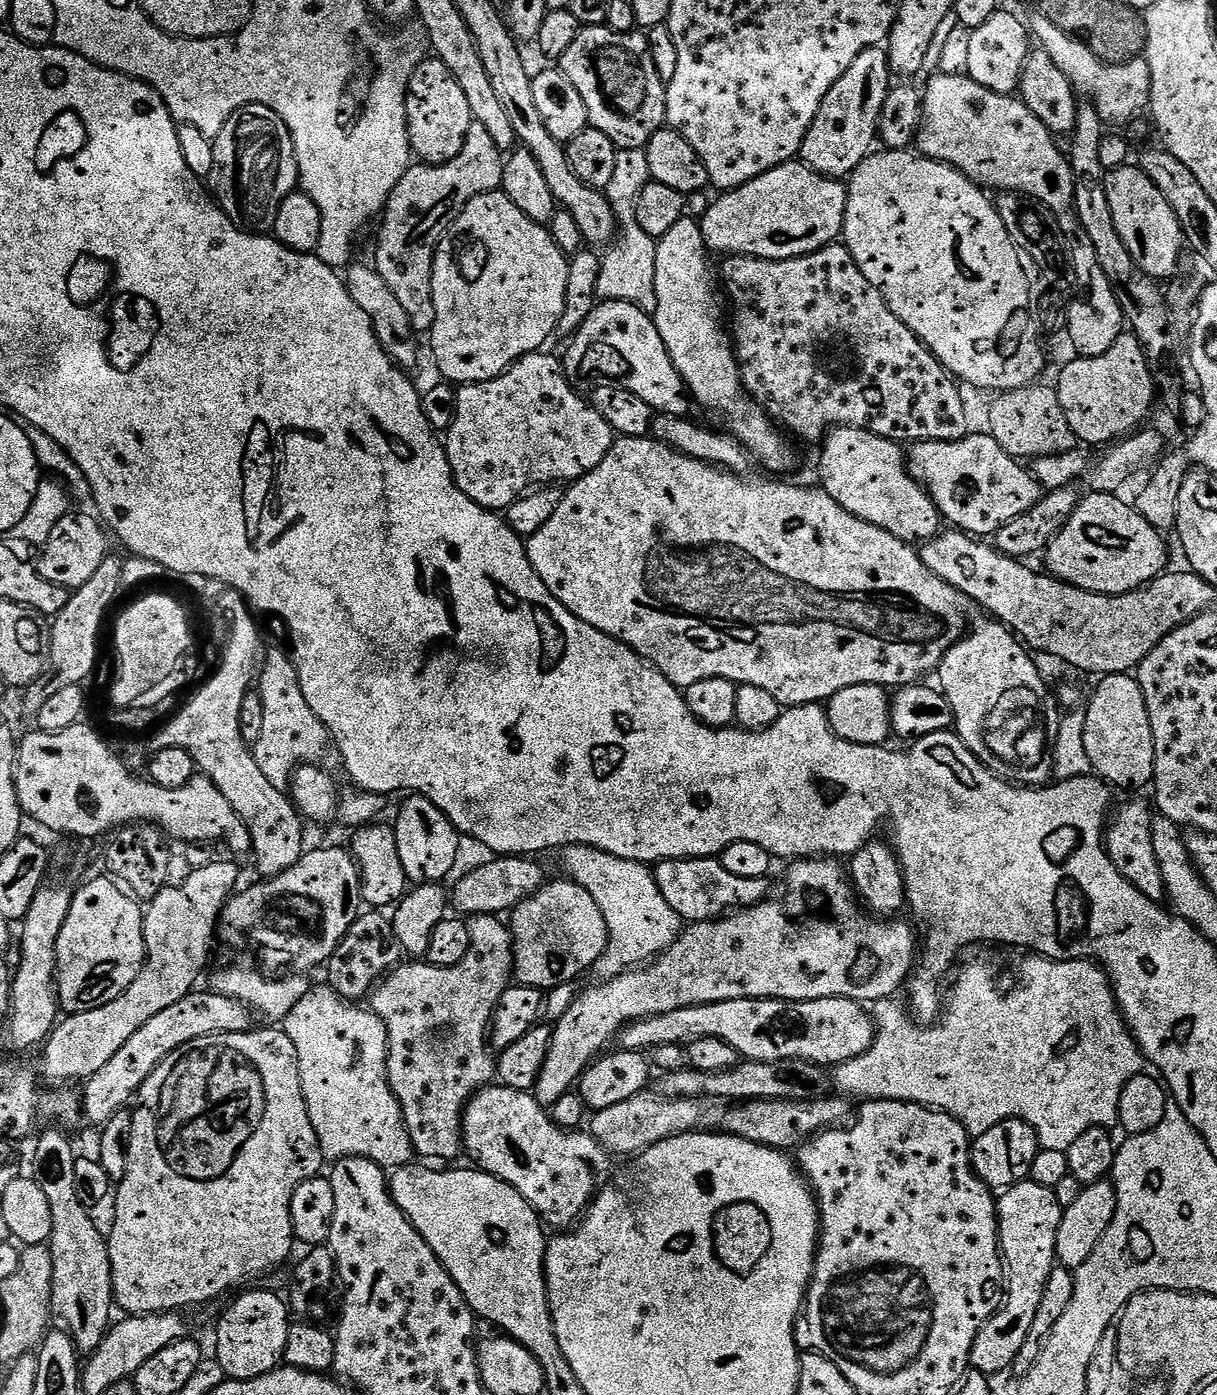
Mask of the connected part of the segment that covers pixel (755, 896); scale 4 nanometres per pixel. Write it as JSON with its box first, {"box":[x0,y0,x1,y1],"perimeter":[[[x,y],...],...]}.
{"box":[654,856,769,922],"perimeter":[[[703,856],[693,860],[661,860],[654,868],[658,890],[666,898],[671,908],[680,915],[681,921],[699,922],[701,920],[718,920],[729,915],[733,910],[752,908],[769,899],[767,879],[737,878],[730,874],[719,859]]]}

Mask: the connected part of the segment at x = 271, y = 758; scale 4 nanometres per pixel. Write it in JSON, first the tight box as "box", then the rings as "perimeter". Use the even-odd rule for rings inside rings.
{"box":[254,651,330,789],"perimeter":[[[287,651],[270,652],[263,657],[262,667],[258,672],[263,731],[254,751],[258,766],[262,774],[266,774],[267,780],[273,786],[287,789],[297,775],[296,768],[303,764],[316,764],[327,754],[328,748],[330,752],[330,733],[318,714],[310,710],[310,702],[306,702],[306,694],[302,694],[302,686],[298,682],[291,655]]]}

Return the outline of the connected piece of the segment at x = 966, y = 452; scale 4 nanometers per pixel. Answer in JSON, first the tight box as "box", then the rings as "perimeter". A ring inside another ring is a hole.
{"box":[906,434,1042,538],"perimeter":[[[969,434],[954,442],[921,440],[906,452],[908,471],[932,495],[941,517],[973,538],[992,538],[1006,522],[1026,514],[1040,501],[1042,489],[1017,457],[1006,454],[987,434]]]}

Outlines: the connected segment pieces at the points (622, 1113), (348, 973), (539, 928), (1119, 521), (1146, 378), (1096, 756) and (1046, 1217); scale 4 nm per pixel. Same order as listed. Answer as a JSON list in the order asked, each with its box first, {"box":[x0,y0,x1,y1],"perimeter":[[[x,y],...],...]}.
[{"box":[590,1090,702,1158],"perimeter":[[[645,1090],[639,1096],[626,1098],[626,1102],[618,1102],[618,1106],[609,1106],[607,1110],[601,1112],[592,1112],[590,1116],[590,1124],[592,1120],[590,1134],[613,1157],[635,1158],[640,1152],[646,1151],[650,1146],[654,1146],[666,1138],[682,1136],[699,1129],[696,1127],[700,1124],[700,1107],[702,1107],[702,1104],[699,1100],[668,1100],[665,1096],[658,1096]]]},{"box":[326,910,402,1002],"perimeter":[[[364,910],[350,926],[346,938],[334,950],[326,965],[328,971],[327,987],[333,988],[343,1000],[360,1002],[372,989],[397,967],[402,960],[402,949],[398,934],[394,934],[391,919],[380,910]]]},{"box":[510,878,608,990],"perimeter":[[[571,878],[564,880],[549,879],[530,898],[523,900],[510,913],[510,927],[514,937],[514,980],[526,988],[547,990],[559,984],[573,983],[583,972],[587,973],[608,945],[608,927],[598,902],[581,884]]]},{"box":[1047,491,1169,596],"perimeter":[[[1089,491],[1086,496],[1085,500],[1083,497],[1077,503],[1066,526],[1062,526],[1062,530],[1048,544],[1047,571],[1051,575],[1087,592],[1117,596],[1133,592],[1136,588],[1143,588],[1169,567],[1168,548],[1164,545],[1165,537],[1154,526],[1150,526],[1150,522],[1146,522],[1146,518],[1142,518],[1142,514],[1136,511],[1129,501],[1127,504],[1126,501],[1119,500],[1119,495],[1110,493]]]},{"box":[1054,334,1158,445],"perimeter":[[[1123,334],[1100,357],[1073,358],[1060,372],[1060,381],[1054,384],[1058,394],[1058,402],[1062,402],[1062,410],[1066,414],[1066,422],[1070,422],[1070,430],[1074,430],[1077,441],[1083,444],[1111,445],[1129,434],[1135,433],[1152,412],[1152,403],[1158,400],[1158,388],[1152,381],[1153,365],[1149,353],[1145,352],[1140,339],[1135,334]]]},{"box":[1082,674,1154,792],"perimeter":[[[1113,674],[1105,676],[1099,681],[1092,701],[1086,705],[1086,750],[1082,753],[1083,759],[1092,763],[1091,771],[1099,779],[1113,789],[1125,788],[1132,792],[1135,788],[1144,788],[1154,780],[1154,738],[1150,730],[1150,714],[1146,714],[1146,698],[1142,694],[1139,679],[1132,674]]]},{"box":[970,1178,1062,1378],"perimeter":[[[1031,1178],[999,1193],[996,1220],[1000,1224],[1000,1255],[1006,1273],[1006,1295],[1000,1308],[978,1330],[970,1350],[970,1364],[975,1371],[996,1378],[999,1372],[1008,1372],[1018,1350],[1026,1343],[1026,1334],[1034,1326],[1038,1306],[1042,1303],[1042,1290],[1050,1278],[1056,1262],[1056,1239],[1062,1222],[1061,1208],[1053,1189],[1038,1186]]]}]

